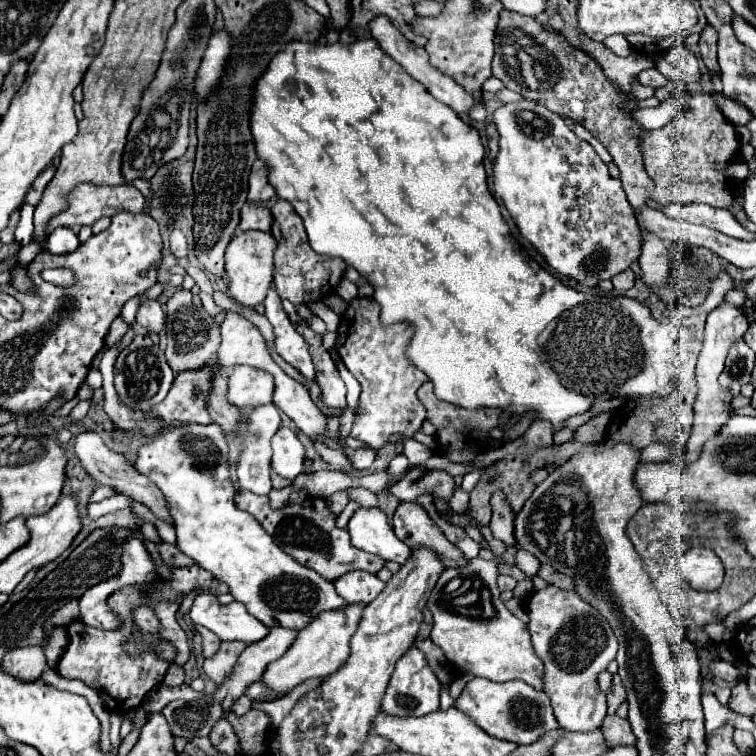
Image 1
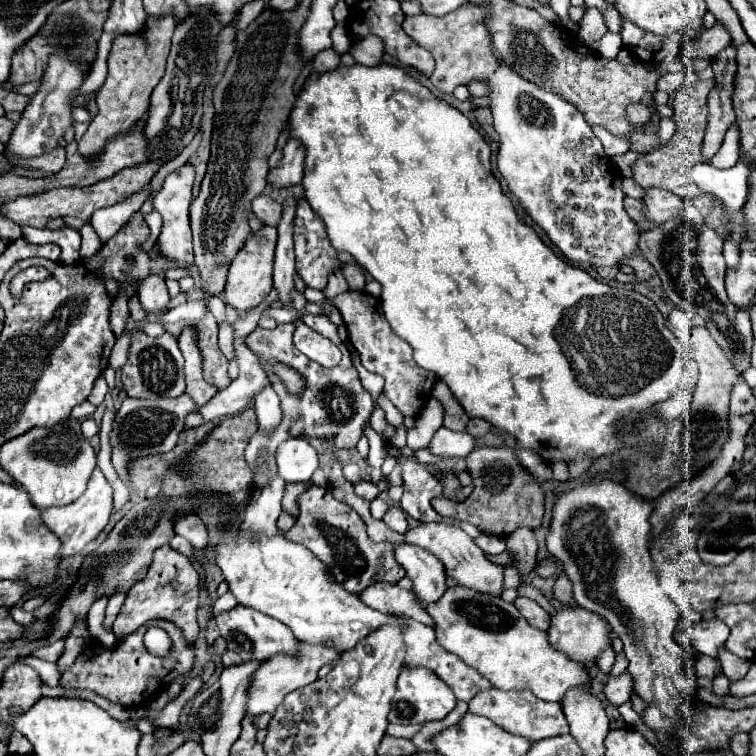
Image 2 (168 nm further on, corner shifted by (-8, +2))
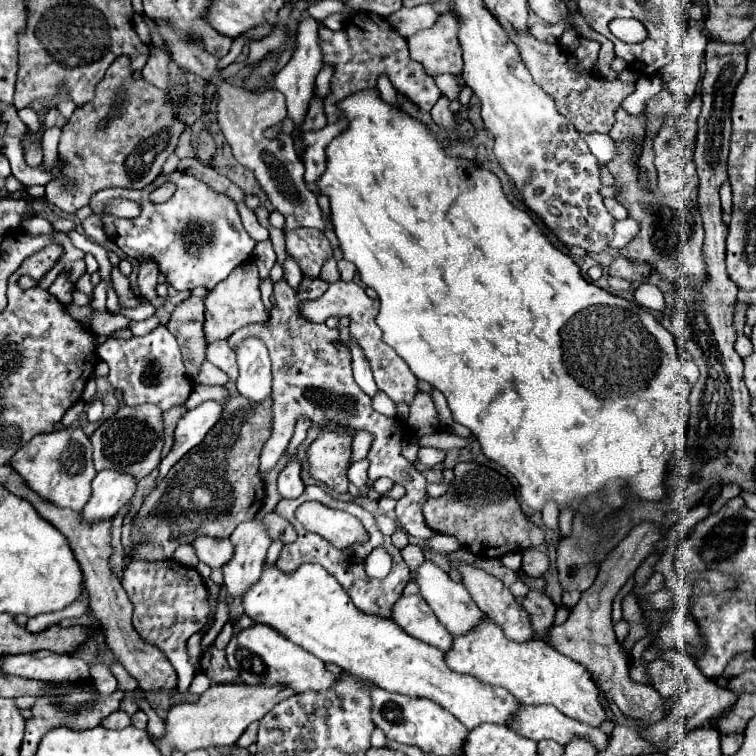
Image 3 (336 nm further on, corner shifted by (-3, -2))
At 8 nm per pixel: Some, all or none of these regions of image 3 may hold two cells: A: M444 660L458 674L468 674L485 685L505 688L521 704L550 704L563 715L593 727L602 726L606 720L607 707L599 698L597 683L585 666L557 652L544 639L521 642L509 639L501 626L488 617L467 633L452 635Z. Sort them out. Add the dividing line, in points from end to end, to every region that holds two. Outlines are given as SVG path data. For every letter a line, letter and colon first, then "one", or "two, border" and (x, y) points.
A: one

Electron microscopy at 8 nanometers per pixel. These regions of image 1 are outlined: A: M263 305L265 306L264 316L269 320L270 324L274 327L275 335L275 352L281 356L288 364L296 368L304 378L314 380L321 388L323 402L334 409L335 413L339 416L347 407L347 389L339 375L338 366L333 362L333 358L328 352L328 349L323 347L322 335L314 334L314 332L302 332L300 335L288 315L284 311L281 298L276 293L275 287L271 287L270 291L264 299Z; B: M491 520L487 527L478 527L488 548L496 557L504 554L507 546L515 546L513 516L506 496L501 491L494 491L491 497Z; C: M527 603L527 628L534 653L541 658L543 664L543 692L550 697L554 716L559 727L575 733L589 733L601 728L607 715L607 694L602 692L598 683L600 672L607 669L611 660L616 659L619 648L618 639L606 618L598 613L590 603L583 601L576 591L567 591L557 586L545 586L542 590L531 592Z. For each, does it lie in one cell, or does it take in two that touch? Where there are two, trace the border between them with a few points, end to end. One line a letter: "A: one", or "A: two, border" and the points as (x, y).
A: two, border (302, 335), (301, 338), (307, 346), (314, 368), (315, 378)
B: two, border (488, 526), (491, 533), (507, 545)
C: one

